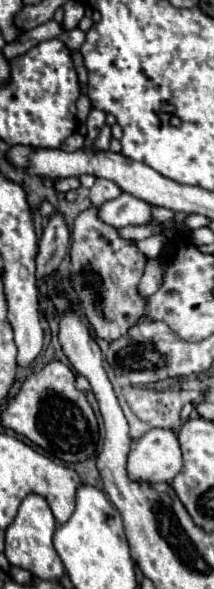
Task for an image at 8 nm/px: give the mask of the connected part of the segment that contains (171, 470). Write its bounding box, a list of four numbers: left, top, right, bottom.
[127,429,181,483]

